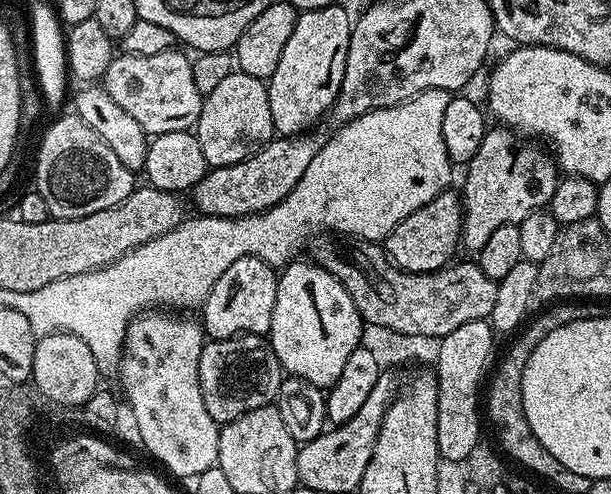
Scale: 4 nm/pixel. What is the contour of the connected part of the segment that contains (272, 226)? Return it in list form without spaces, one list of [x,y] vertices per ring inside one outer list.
[[[429,89],[418,93],[412,101],[406,101],[400,105],[385,107],[377,111],[369,111],[365,115],[353,119],[348,125],[338,126],[334,130],[335,133],[332,132],[328,136],[326,143],[321,147],[321,151],[317,151],[317,155],[313,155],[313,163],[309,163],[309,168],[305,170],[301,183],[297,183],[297,187],[293,187],[293,191],[289,191],[289,195],[281,203],[277,203],[273,208],[265,210],[264,213],[254,213],[244,217],[188,216],[183,224],[177,226],[173,231],[165,231],[165,235],[157,235],[157,239],[149,239],[149,243],[129,251],[121,259],[114,261],[112,265],[106,265],[81,275],[69,275],[65,279],[57,279],[53,283],[41,287],[33,294],[32,301],[35,302],[31,305],[32,310],[30,309],[36,330],[77,335],[77,339],[82,339],[89,346],[89,351],[93,351],[93,359],[97,359],[100,367],[107,367],[107,365],[115,367],[118,366],[119,356],[123,353],[123,340],[127,334],[127,325],[134,317],[139,316],[140,313],[154,310],[156,307],[166,307],[171,311],[198,310],[202,306],[203,300],[209,295],[209,291],[213,291],[213,283],[217,283],[217,279],[221,279],[222,273],[233,263],[237,263],[237,259],[256,257],[272,267],[286,266],[296,256],[295,249],[303,244],[306,246],[308,244],[307,237],[321,232],[322,229],[331,229],[327,231],[335,235],[350,235],[361,241],[382,242],[394,231],[397,223],[401,223],[401,219],[409,219],[409,215],[413,215],[413,211],[417,211],[417,207],[425,207],[425,203],[429,203],[437,195],[448,192],[450,185],[447,184],[451,181],[453,166],[449,155],[445,151],[445,139],[441,139],[441,119],[445,116],[445,107],[449,107],[451,99],[452,94],[446,89]]]

